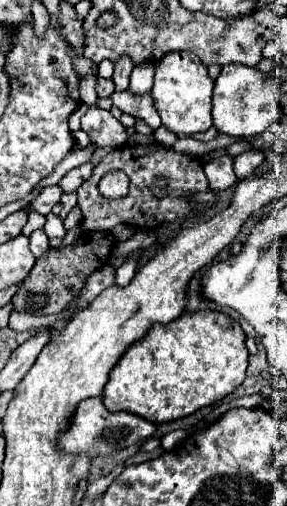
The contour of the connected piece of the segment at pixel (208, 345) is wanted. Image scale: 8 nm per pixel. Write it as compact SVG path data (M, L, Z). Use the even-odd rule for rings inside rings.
M197 311L185 313L173 319L167 325L153 325L143 341L137 341L129 351L119 359L119 363L109 373L105 385L103 403L111 413L127 411L139 415L151 423L169 423L181 417L187 417L207 405L213 405L233 393L245 379L249 351L245 347L245 333L237 321L219 311Z

